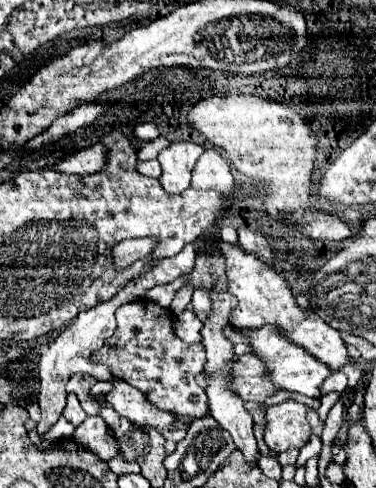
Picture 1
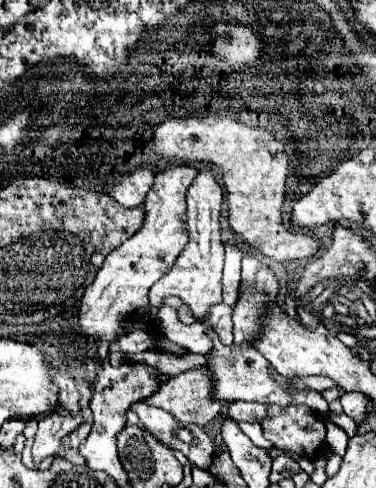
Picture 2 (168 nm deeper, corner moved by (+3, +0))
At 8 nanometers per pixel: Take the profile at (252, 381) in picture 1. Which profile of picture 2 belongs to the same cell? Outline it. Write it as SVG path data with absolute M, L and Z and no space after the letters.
M207 368L187 370L179 376L173 376L155 392L155 396L145 400L151 406L163 408L181 424L199 424L205 426L215 420L223 404L211 400L207 392Z

